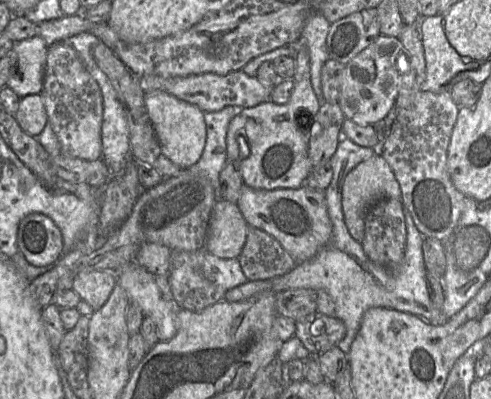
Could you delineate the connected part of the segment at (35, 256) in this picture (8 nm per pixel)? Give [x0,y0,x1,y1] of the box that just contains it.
[17,213,63,267]

